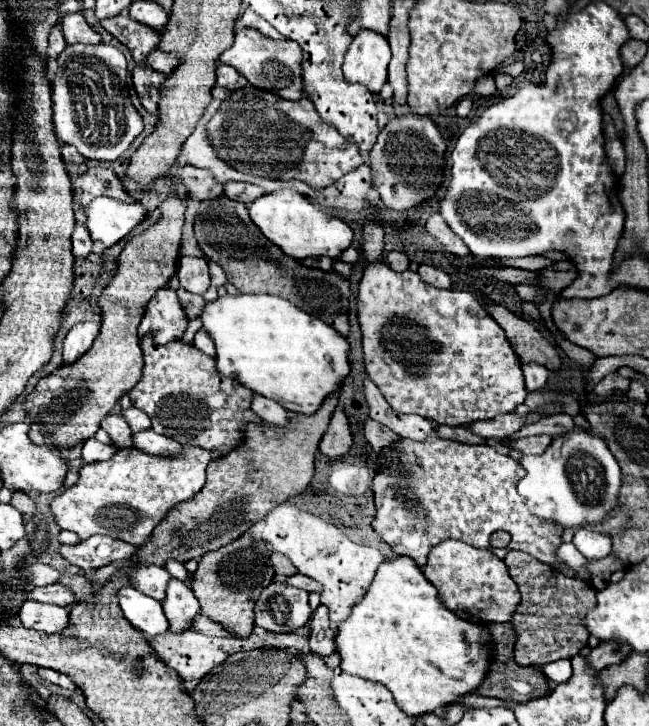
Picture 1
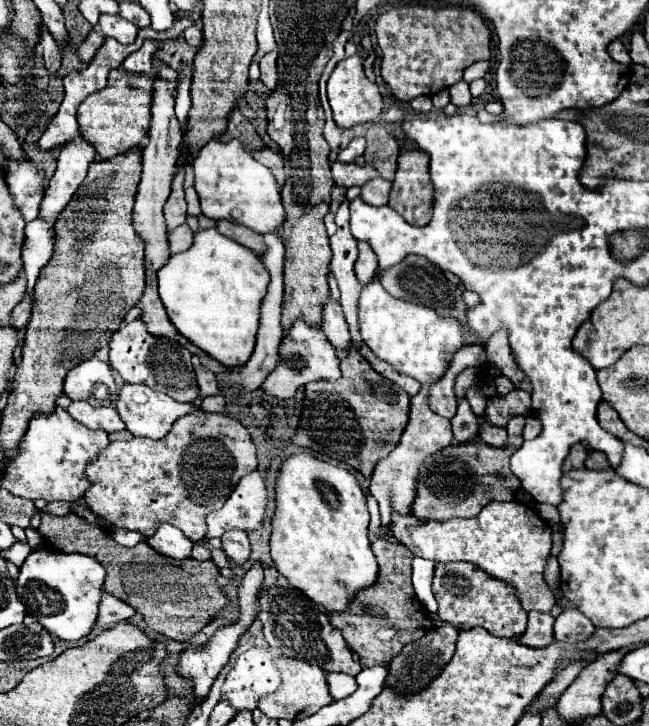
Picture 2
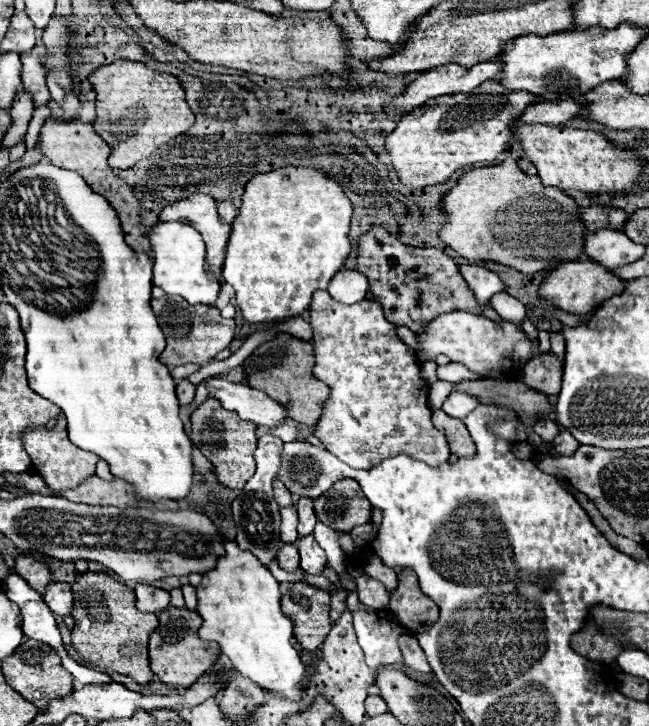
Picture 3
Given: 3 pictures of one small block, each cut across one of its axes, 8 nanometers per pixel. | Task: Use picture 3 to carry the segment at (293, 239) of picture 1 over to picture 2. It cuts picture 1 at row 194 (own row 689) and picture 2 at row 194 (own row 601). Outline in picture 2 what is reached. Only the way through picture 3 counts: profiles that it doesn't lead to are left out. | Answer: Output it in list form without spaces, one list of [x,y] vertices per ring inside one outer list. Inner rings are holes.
[[[238,138],[230,142],[210,140],[196,152],[192,166],[196,174],[194,188],[200,196],[204,216],[212,220],[224,218],[260,234],[278,230],[278,226],[284,222],[280,188],[274,182],[274,174],[270,172],[270,168],[254,160],[252,150],[248,150]]]

